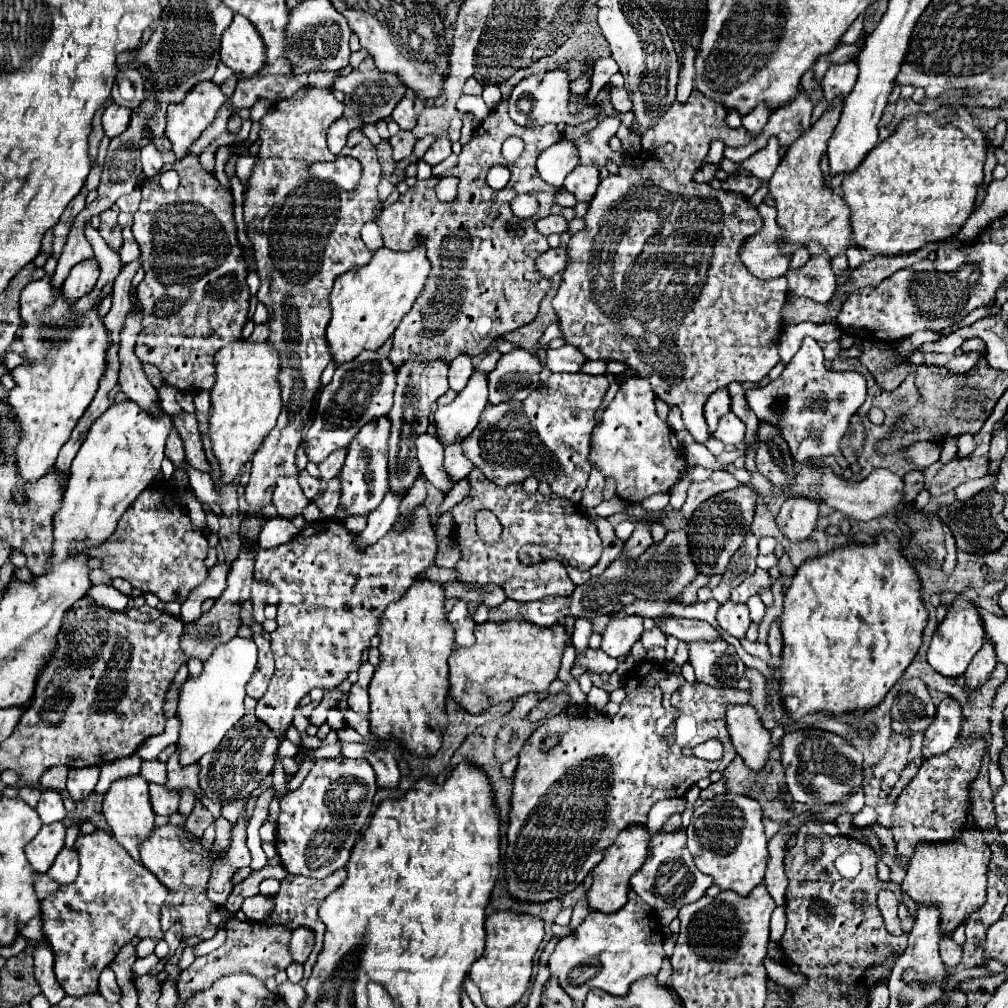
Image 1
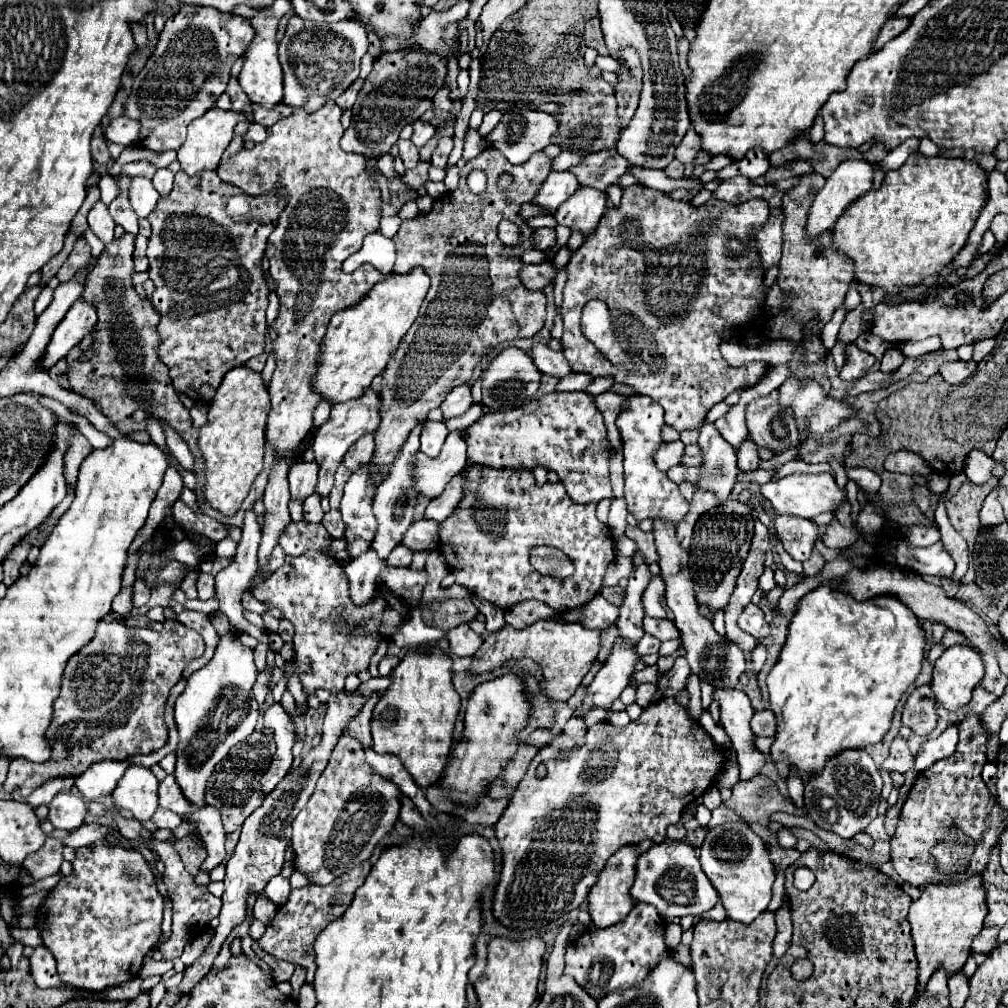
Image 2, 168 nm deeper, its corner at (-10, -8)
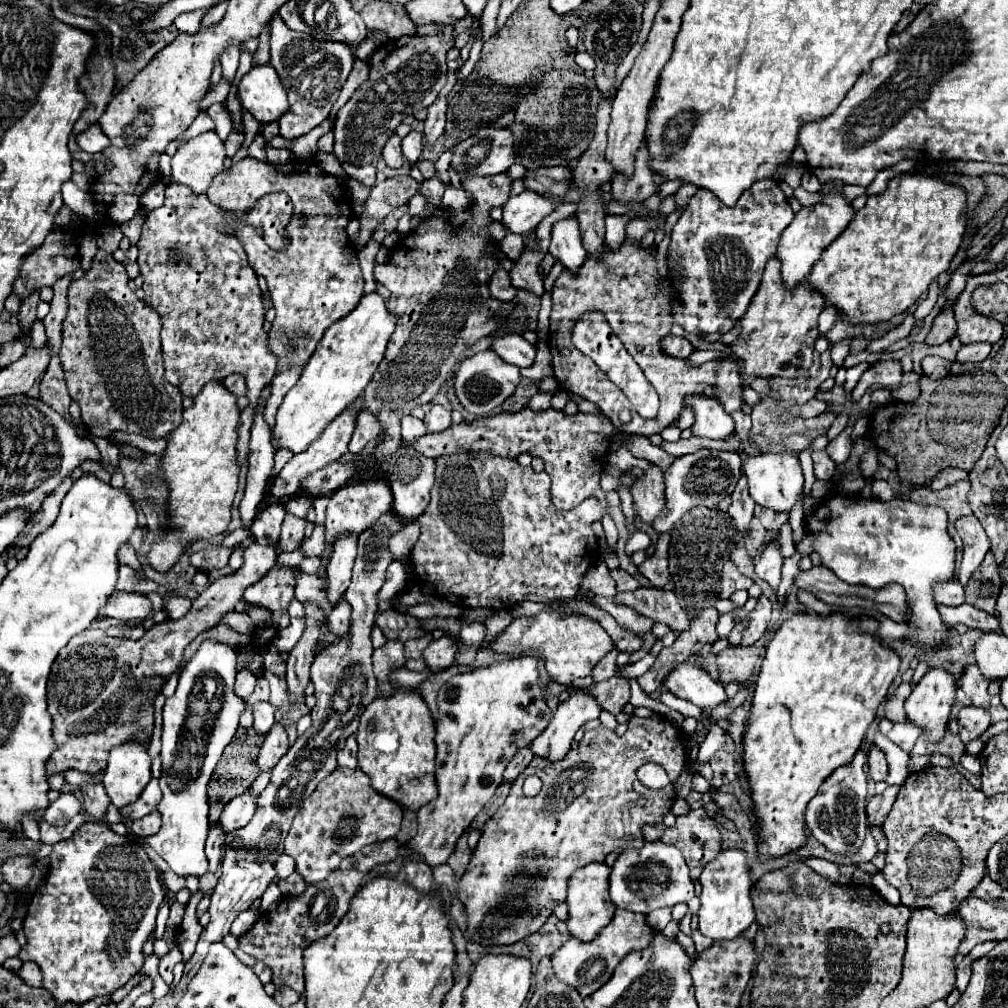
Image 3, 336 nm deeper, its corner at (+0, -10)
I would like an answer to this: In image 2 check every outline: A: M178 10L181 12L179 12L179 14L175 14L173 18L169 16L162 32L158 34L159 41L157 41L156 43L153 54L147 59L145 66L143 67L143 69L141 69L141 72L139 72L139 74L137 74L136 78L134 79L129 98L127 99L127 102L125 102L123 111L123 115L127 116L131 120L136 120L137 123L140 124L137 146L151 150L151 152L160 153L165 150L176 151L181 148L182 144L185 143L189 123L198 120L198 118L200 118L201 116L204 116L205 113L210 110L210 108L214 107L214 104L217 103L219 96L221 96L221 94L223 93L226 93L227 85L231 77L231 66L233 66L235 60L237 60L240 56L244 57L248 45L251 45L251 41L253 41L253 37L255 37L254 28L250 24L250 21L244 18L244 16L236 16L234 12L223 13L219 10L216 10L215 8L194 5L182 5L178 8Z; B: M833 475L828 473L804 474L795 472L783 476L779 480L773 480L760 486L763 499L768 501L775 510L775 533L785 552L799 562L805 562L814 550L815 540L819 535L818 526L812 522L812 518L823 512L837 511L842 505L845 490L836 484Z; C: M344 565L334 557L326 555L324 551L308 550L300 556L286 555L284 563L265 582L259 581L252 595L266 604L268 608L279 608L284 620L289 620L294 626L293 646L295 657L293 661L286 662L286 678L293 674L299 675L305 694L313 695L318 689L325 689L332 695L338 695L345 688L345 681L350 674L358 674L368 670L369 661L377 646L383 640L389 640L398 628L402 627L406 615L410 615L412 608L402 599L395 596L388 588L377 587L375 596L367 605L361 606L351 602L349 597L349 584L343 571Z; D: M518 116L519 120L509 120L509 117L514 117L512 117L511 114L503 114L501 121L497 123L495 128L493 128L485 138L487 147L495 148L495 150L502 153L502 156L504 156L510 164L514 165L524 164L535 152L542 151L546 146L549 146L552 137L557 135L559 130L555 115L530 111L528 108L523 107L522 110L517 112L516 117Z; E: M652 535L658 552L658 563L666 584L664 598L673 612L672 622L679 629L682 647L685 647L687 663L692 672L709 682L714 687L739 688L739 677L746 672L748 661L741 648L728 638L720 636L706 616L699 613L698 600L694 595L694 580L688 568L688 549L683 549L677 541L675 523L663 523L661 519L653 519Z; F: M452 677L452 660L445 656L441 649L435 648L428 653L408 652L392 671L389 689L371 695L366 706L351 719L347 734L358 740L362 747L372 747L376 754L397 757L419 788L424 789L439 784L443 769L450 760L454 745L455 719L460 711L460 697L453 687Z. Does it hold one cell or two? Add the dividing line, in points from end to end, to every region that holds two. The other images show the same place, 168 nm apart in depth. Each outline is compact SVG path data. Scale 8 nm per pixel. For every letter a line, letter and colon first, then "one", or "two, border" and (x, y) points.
A: one
B: two, border (775, 516), (782, 513), (797, 515), (811, 520)
C: one
D: one
E: one
F: two, border (380, 693), (371, 712), (369, 723), (372, 746)

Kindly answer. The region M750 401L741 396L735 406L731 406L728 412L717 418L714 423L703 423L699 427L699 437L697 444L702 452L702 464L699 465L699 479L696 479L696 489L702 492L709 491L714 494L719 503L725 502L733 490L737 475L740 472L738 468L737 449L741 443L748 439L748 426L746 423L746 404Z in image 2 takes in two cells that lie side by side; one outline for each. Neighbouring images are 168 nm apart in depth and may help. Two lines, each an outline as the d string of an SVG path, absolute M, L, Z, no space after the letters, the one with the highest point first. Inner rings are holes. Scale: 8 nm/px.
M741 396L735 406L731 406L724 416L714 422L723 439L736 449L739 449L741 443L748 439L746 404L749 402L745 396Z
M703 423L698 431L697 444L703 461L699 465L699 479L696 479L694 486L702 492L713 493L719 503L725 502L740 472L737 449L723 439L715 423Z

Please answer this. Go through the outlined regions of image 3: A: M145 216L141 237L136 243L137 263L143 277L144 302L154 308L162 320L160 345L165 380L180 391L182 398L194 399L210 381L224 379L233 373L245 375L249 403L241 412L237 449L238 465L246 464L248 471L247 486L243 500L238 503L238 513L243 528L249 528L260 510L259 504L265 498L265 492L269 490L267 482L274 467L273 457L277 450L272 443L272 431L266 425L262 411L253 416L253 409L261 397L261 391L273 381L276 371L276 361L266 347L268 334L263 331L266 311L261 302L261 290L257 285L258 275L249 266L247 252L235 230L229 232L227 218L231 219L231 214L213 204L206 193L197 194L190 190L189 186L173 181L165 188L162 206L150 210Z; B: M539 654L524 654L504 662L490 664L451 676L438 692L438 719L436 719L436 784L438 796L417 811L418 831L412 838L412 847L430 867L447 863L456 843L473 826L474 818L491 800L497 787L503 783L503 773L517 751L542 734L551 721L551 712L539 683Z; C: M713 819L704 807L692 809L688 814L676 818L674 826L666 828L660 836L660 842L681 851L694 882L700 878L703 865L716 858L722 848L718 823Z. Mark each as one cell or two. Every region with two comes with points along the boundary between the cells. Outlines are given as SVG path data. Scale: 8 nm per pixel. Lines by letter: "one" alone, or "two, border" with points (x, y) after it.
A: two, border (254, 416), (249, 430), (249, 453), (246, 464)
B: one
C: one

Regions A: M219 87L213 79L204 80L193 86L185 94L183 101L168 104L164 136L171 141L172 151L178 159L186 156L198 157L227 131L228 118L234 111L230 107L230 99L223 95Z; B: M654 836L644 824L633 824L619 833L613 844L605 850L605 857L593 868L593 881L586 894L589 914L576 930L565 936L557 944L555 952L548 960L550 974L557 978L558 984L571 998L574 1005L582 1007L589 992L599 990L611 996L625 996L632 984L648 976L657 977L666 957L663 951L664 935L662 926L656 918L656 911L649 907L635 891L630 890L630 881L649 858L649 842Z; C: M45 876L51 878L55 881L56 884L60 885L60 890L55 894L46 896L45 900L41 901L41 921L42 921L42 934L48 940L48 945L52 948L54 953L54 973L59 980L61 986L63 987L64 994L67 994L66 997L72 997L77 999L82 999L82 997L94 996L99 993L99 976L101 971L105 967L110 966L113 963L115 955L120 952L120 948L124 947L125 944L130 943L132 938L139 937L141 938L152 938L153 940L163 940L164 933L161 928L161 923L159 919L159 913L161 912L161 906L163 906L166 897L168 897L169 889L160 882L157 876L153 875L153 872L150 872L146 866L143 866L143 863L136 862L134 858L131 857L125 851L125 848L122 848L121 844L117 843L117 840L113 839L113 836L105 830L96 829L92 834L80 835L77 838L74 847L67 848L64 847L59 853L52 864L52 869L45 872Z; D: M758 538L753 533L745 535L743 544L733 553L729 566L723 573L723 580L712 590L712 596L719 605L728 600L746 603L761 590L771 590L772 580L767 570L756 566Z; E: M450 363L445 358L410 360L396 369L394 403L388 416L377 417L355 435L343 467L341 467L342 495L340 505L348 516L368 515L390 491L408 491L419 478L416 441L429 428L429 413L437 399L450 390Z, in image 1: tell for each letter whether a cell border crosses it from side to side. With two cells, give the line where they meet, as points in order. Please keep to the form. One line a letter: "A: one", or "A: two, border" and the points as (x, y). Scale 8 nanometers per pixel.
A: two, border (227, 100), (218, 108), (210, 124), (190, 144), (185, 152), (186, 155)
B: two, border (630, 890), (626, 902), (614, 911), (604, 912), (593, 908), (589, 909)
C: two, border (74, 847), (78, 856), (78, 872), (70, 883), (60, 885)
D: two, border (757, 566), (729, 593), (730, 599)
E: two, border (388, 416), (390, 426), (387, 468), (390, 490)

